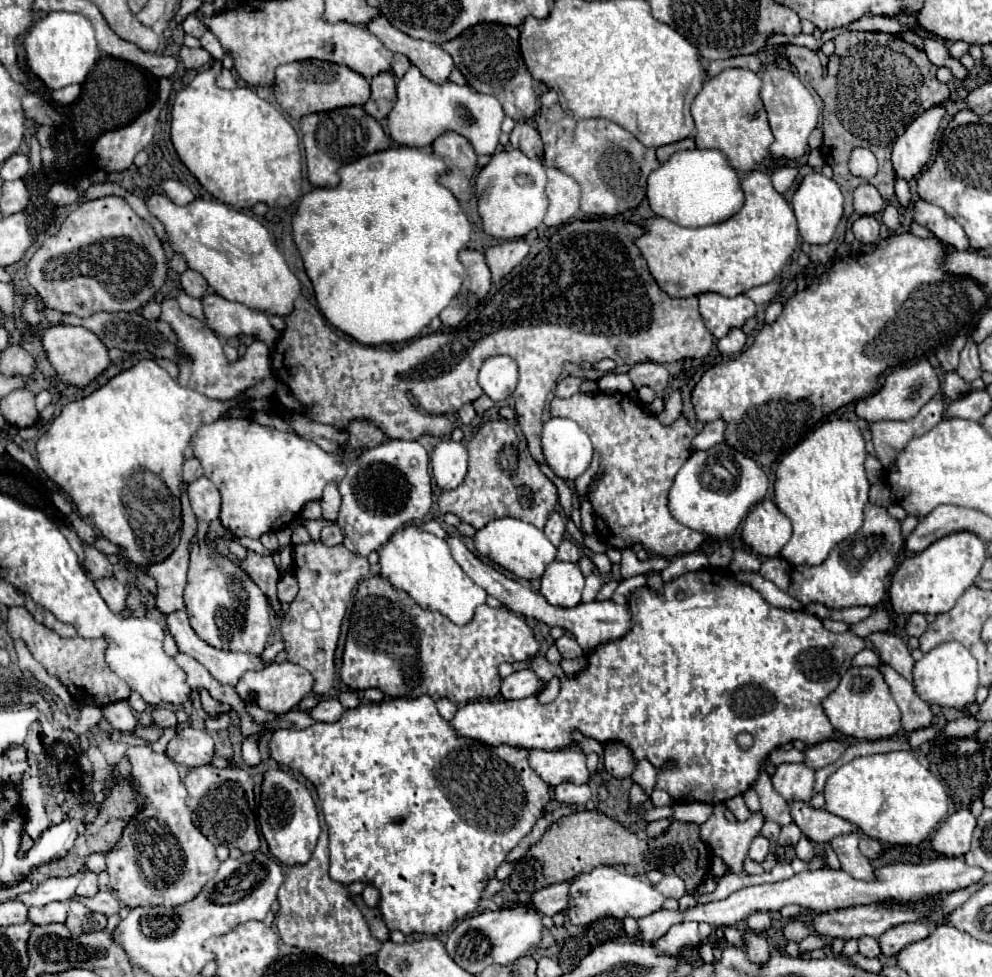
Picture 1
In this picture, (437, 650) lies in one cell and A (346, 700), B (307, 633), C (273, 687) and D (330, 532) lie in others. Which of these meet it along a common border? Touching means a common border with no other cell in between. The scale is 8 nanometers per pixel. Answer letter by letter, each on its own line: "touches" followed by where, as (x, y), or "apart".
A: touches (352, 689)
B: touches (359, 583)
C: apart
D: apart

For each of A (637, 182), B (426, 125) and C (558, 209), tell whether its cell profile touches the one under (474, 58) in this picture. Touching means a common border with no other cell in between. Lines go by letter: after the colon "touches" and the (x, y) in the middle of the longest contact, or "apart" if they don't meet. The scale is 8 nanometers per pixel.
A: touches (539, 108)
B: touches (488, 94)
C: apart

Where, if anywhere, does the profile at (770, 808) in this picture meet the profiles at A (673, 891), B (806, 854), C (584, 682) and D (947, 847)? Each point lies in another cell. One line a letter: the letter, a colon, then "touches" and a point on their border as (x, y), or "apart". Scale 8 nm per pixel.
A: apart
B: apart
C: touches (759, 773)
D: apart

